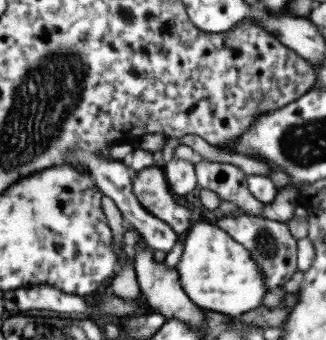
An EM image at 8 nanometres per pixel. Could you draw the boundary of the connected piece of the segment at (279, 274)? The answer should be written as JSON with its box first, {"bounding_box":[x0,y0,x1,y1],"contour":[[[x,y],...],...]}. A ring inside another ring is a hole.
{"bounding_box":[213,213,297,291],"contour":[[[237,213],[218,216],[213,224],[225,230],[251,251],[254,261],[261,266],[262,273],[266,275],[266,287],[269,291],[277,290],[282,284],[291,282],[293,274],[297,274],[297,240],[293,239],[287,223],[269,220],[263,216]]]}

